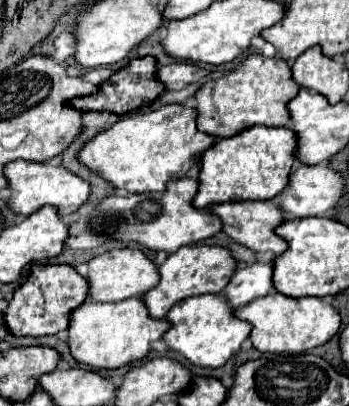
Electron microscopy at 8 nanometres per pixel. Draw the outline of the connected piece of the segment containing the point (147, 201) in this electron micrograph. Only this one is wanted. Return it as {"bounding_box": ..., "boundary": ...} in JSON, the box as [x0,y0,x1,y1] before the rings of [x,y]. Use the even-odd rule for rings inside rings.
{"bounding_box":[91,177,223,253],"boundary":[[[185,177],[169,181],[163,193],[131,193],[131,195],[109,195],[91,217],[91,233],[103,235],[115,241],[137,241],[153,251],[175,253],[185,245],[199,243],[217,235],[223,229],[223,221],[209,209],[193,207],[197,195],[197,179]]]}

